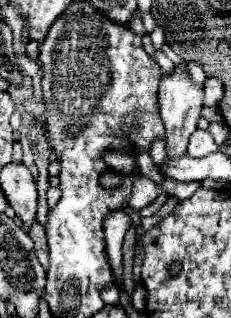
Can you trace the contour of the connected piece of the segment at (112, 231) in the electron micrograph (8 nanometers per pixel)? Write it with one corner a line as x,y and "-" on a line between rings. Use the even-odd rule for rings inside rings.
122,211
110,213
104,219
104,233
106,233
106,251
110,255
110,265
114,271
114,277
118,281
124,279
124,267
122,267
122,241
126,231
130,229
130,217

